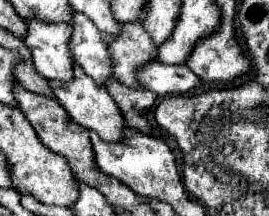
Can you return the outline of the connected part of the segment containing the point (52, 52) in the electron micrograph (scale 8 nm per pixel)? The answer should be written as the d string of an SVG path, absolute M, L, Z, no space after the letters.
M28 19L24 43L30 47L36 71L46 79L70 81L74 77L74 55L68 47L72 27L66 23L42 23Z

